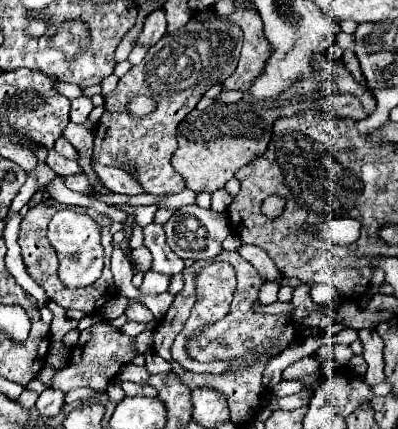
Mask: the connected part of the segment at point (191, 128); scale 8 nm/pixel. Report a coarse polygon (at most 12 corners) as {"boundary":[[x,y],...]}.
{"boundary":[[352,94],[274,108],[258,100],[192,110],[178,126],[174,170],[216,192],[266,150],[276,118],[328,104],[354,120]]}

